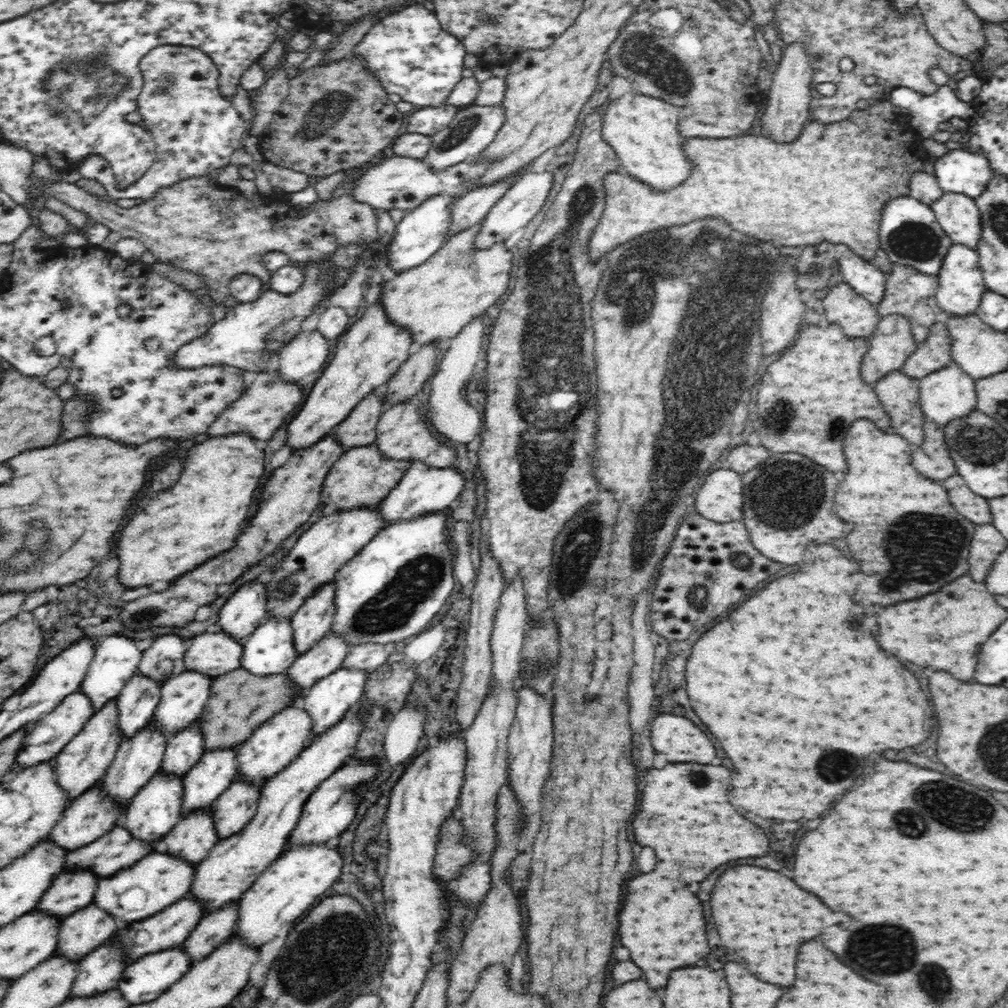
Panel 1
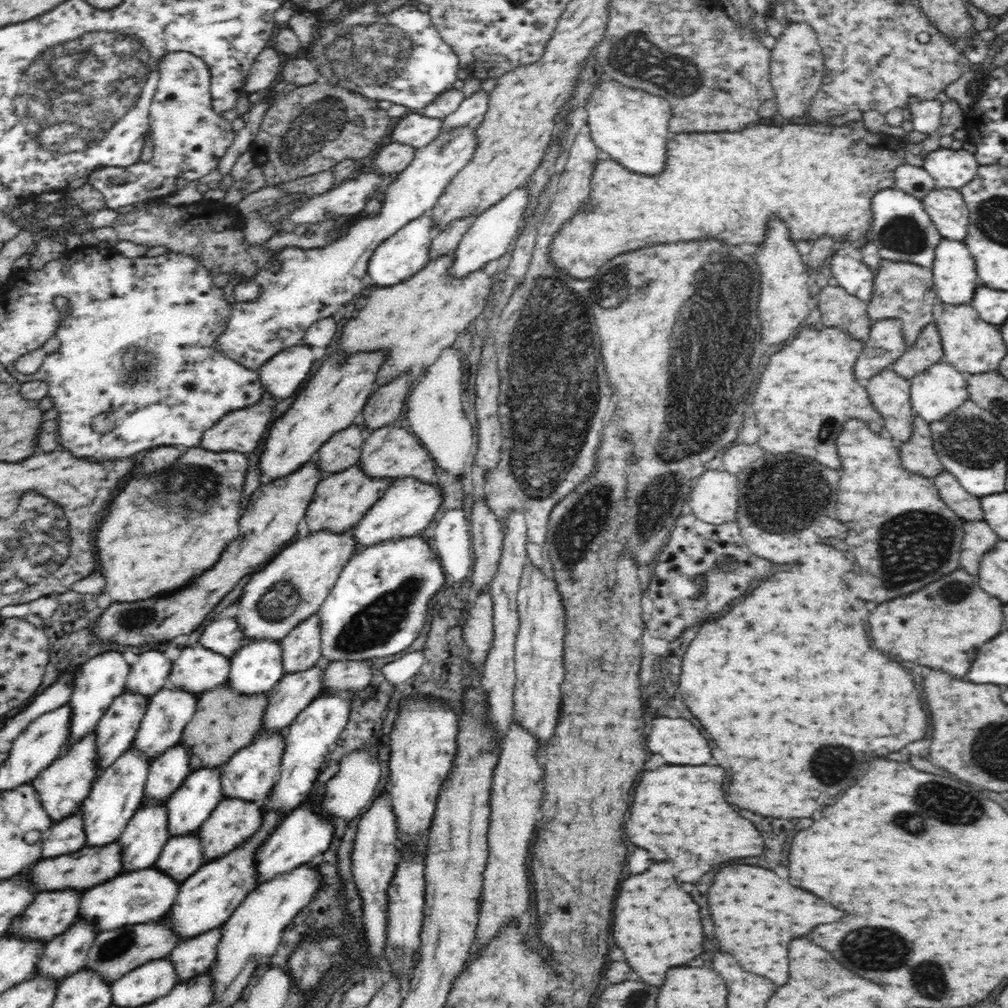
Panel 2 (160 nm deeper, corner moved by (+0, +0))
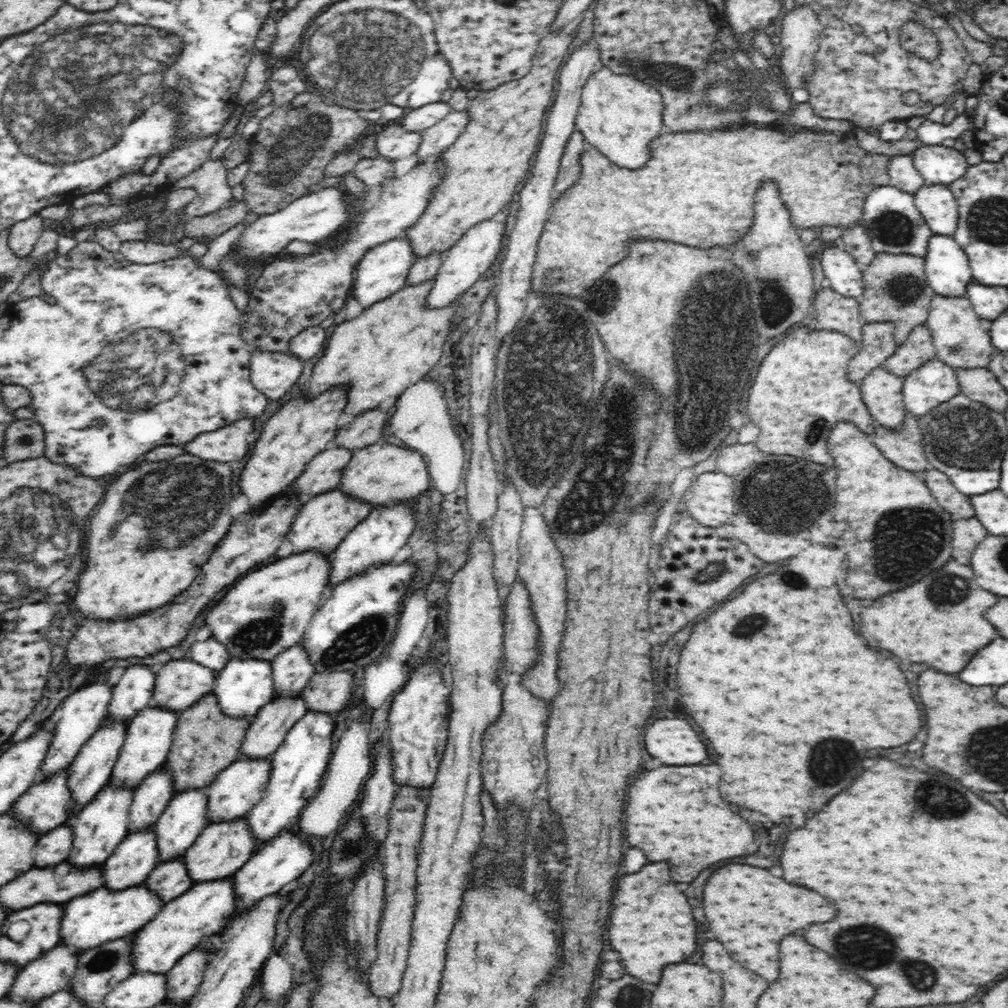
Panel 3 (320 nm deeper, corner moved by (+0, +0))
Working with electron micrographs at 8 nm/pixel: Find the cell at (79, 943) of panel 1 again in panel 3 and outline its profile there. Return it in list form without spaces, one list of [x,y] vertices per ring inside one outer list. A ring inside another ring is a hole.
[[[62,942],[19,970],[7,998],[38,1005],[42,999],[69,986],[79,961],[79,952]]]

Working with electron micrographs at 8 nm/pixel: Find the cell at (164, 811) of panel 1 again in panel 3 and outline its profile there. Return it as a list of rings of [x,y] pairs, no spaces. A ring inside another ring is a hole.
[[[153,826],[126,835],[103,865],[103,886],[126,890],[144,884],[157,864],[157,850]]]

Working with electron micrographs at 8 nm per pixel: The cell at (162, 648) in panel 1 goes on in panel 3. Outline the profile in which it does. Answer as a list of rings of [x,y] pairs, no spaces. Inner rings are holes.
[[[132,665],[125,669],[117,685],[112,688],[110,706],[105,718],[129,722],[140,710],[150,706],[155,687],[151,666]]]

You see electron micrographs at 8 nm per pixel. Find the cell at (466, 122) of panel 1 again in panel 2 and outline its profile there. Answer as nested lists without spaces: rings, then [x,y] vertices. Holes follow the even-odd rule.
[[[477,118],[470,125],[454,128],[450,132],[441,132],[428,146],[415,150],[412,162],[402,172],[397,173],[398,178],[383,192],[384,200],[381,201],[380,212],[376,215],[366,215],[354,222],[340,238],[325,247],[315,249],[301,249],[298,247],[286,247],[274,253],[269,262],[277,260],[281,267],[277,271],[270,271],[268,267],[259,270],[252,279],[262,289],[260,296],[250,302],[236,302],[233,304],[232,314],[226,330],[218,336],[216,349],[220,349],[226,357],[240,363],[250,370],[256,371],[265,365],[275,354],[282,352],[290,346],[301,344],[308,327],[319,322],[321,318],[332,316],[341,306],[351,305],[367,285],[367,266],[372,254],[378,245],[387,238],[396,234],[402,226],[406,226],[412,220],[420,218],[422,214],[429,213],[436,206],[438,198],[450,185],[472,158],[477,145],[475,128],[483,118]]]

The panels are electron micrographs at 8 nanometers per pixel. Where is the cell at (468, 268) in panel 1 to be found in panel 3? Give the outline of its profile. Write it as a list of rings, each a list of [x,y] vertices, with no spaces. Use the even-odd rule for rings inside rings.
[[[433,280],[406,285],[392,296],[368,306],[359,317],[338,324],[328,338],[322,357],[314,364],[303,392],[309,398],[316,398],[330,388],[345,386],[347,403],[343,412],[358,416],[366,410],[392,404],[409,386],[425,378],[442,355],[450,327],[454,328],[456,305],[462,297],[458,296],[444,308],[426,308]]]

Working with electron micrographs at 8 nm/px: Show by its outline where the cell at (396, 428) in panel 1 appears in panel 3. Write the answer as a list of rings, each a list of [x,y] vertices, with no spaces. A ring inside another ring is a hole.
[[[376,442],[353,451],[350,462],[342,472],[339,489],[351,498],[367,502],[373,508],[392,506],[402,500],[415,500],[420,493],[425,494],[431,485],[422,455],[409,448]]]

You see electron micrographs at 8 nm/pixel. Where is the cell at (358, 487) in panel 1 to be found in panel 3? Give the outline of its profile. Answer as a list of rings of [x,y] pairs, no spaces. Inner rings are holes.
[[[339,488],[310,498],[306,504],[301,506],[298,514],[294,516],[290,532],[285,536],[292,544],[292,554],[318,551],[322,555],[331,555],[337,550],[337,546],[344,541],[344,538],[362,522],[362,519],[367,517],[372,509],[373,507],[367,502],[351,498]]]

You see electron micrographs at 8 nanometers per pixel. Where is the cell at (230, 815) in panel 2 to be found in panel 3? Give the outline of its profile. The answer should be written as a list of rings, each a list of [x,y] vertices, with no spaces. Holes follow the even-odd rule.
[[[246,817],[236,818],[228,822],[224,820],[224,822],[208,823],[194,844],[186,850],[183,858],[193,883],[210,882],[236,874],[255,852],[255,848],[255,838],[249,829]]]

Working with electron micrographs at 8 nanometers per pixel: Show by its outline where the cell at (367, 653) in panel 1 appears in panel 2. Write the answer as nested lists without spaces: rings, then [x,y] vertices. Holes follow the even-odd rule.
[[[335,661],[328,662],[323,670],[321,692],[336,694],[350,692],[355,694],[370,684],[372,662],[364,661]]]

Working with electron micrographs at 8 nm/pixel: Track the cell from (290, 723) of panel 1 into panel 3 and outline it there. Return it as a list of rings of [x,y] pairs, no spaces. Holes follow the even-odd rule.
[[[237,759],[217,774],[213,782],[205,788],[208,796],[207,822],[228,822],[236,818],[245,818],[264,794],[270,776],[271,761],[268,759]]]

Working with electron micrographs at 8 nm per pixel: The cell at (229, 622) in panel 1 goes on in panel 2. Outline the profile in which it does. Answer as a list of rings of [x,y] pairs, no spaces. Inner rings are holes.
[[[234,617],[223,618],[208,624],[199,636],[198,644],[231,659],[236,652],[246,646],[249,640]]]

